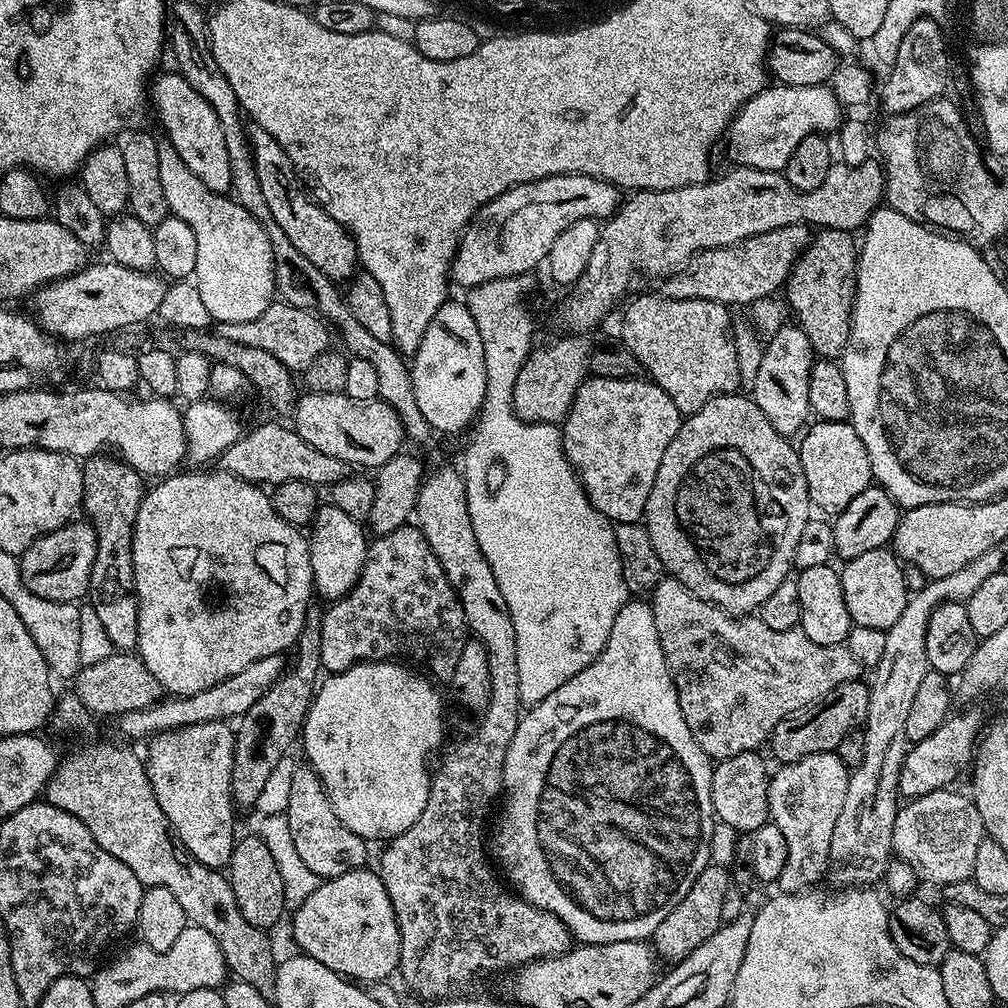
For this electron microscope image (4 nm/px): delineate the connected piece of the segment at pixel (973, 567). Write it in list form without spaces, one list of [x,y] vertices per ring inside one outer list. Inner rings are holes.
[[[997,546],[986,550],[986,554],[980,554],[978,558],[974,558],[974,562],[970,562],[966,566],[962,566],[962,570],[954,570],[954,574],[946,574],[946,578],[938,578],[937,580],[929,579],[928,585],[917,593],[911,593],[908,601],[906,602],[906,610],[902,610],[902,615],[899,616],[898,622],[894,622],[894,626],[890,626],[886,629],[886,650],[882,653],[882,662],[878,662],[878,666],[871,673],[872,680],[868,684],[868,693],[870,694],[870,706],[868,707],[868,716],[864,720],[863,734],[866,738],[866,755],[862,760],[862,765],[851,771],[848,777],[848,784],[846,790],[845,801],[842,802],[842,811],[838,814],[837,825],[834,828],[834,838],[830,838],[830,858],[828,859],[828,875],[829,881],[834,880],[840,884],[842,888],[853,888],[859,886],[872,886],[872,883],[879,883],[885,874],[886,866],[892,859],[893,851],[893,830],[894,822],[897,820],[897,814],[900,809],[900,774],[902,768],[902,762],[905,761],[906,754],[910,747],[910,741],[906,738],[906,717],[910,714],[910,705],[914,702],[916,691],[918,691],[918,685],[922,683],[922,678],[926,678],[926,674],[930,671],[928,666],[928,659],[926,658],[926,626],[930,622],[930,614],[934,614],[934,610],[939,604],[946,604],[949,602],[967,602],[970,598],[970,594],[974,594],[974,590],[978,590],[978,586],[982,586],[982,582],[986,582],[986,578],[990,578],[990,574],[1001,571],[1005,567],[1004,564],[1004,551],[1003,547]]]

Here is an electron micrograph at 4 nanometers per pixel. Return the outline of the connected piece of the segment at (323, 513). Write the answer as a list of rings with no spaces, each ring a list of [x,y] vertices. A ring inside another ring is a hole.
[[[328,502],[317,508],[316,519],[312,521],[310,531],[312,536],[310,532],[307,537],[308,557],[315,591],[319,595],[321,592],[325,601],[340,600],[358,582],[368,557],[370,540],[365,525]]]

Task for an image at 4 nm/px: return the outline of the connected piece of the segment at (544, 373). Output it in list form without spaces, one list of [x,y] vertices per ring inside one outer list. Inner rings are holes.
[[[564,334],[561,340],[548,344],[545,348],[533,347],[528,353],[522,370],[518,370],[518,382],[514,382],[512,411],[528,424],[559,425],[568,417],[576,391],[583,386],[589,375],[588,356],[593,350],[580,334]]]

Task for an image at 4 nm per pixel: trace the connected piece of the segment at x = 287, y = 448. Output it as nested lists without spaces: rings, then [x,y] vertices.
[[[260,424],[257,428],[250,429],[249,432],[247,429],[218,457],[218,464],[223,471],[261,486],[275,486],[291,480],[310,482],[317,486],[323,486],[323,484],[331,486],[343,480],[350,472],[349,465],[343,460],[334,458],[330,454],[322,454],[322,450],[314,450],[314,446],[307,444],[295,430],[291,427],[283,428],[280,424]]]

